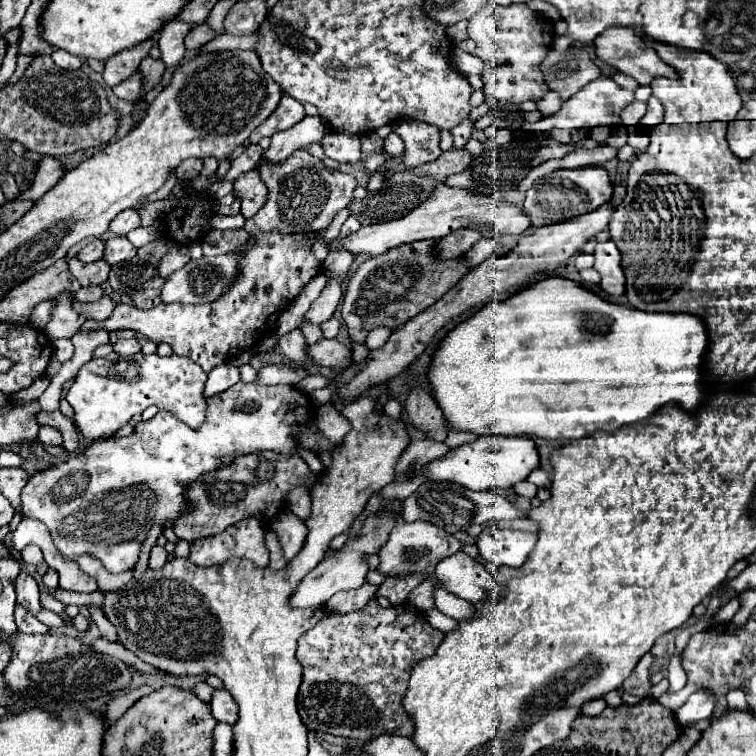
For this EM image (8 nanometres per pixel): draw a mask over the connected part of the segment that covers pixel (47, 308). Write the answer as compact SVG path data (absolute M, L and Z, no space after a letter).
M47 300L47 302L41 302L39 306L33 308L33 314L29 318L29 324L35 326L37 330L45 330L49 320L51 320L51 312L55 308L55 302L53 300Z

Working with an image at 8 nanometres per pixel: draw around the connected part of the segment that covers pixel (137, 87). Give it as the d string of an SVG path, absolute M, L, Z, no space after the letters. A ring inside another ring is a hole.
M137 70L127 82L121 82L119 86L113 88L115 96L123 98L123 100L129 100L133 104L137 104L141 100L141 92L143 92L143 86L145 86L145 78L143 74Z

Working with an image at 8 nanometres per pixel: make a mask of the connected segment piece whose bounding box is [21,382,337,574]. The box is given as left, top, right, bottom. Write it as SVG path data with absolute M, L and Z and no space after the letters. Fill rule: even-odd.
M237 382L229 390L207 398L207 404L207 420L199 430L159 410L155 418L137 422L133 434L93 442L79 456L69 456L65 462L33 474L21 492L23 516L49 526L63 558L77 562L79 554L87 552L99 558L107 572L121 574L135 568L149 528L175 522L175 514L185 510L183 482L195 482L207 470L229 466L239 454L255 454L255 450L275 450L279 454L337 450L323 432L309 430L313 408L295 386Z

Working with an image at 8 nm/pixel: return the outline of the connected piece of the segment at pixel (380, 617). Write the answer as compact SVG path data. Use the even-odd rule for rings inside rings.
M369 600L361 610L351 614L325 614L315 628L299 638L297 646L297 662L303 666L297 710L303 724L315 732L329 732L347 738L351 736L359 742L367 742L371 736L381 734L411 736L413 724L401 706L409 682L409 672L419 660L433 656L441 640L443 632L433 630L423 612L417 612L407 604L381 608L377 600Z

